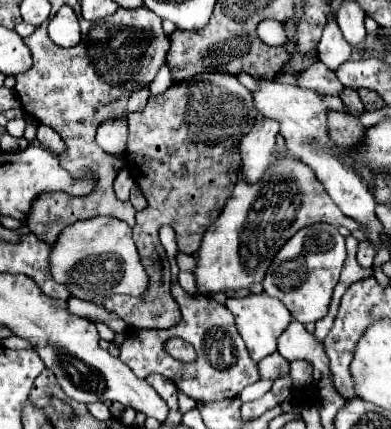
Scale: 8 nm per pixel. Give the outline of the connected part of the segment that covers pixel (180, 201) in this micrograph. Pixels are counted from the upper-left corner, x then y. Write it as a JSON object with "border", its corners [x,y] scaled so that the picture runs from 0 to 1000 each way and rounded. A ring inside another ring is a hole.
{"border":[[[540,170],[453,193],[417,221],[381,226],[366,259],[330,268],[330,399],[381,469],[381,483],[350,497],[340,559],[361,613],[381,636],[386,674],[371,697],[284,688],[263,702],[263,716],[299,730],[330,762],[432,767],[463,748],[458,711],[432,678],[437,636],[407,559],[407,529],[437,524],[448,534],[458,585],[504,590],[514,538],[529,538],[545,510],[555,510],[596,445],[611,399],[601,338],[647,301],[652,273],[657,254],[642,212],[632,212],[606,179],[575,170]],[[514,338],[535,347],[535,361],[514,366]]]}

